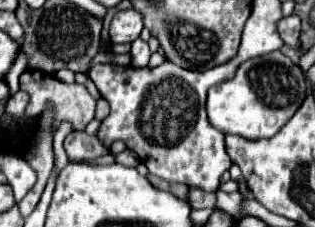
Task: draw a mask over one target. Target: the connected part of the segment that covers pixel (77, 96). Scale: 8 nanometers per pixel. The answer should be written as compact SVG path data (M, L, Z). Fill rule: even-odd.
M24 71L20 75L20 89L24 89L28 95L30 95L30 103L26 107L26 115L28 117L38 117L44 107L46 107L46 101L52 101L56 105L56 121L70 121L74 125L76 131L82 131L92 119L94 119L94 107L96 107L96 101L92 99L92 95L86 91L84 85L78 85L78 83L72 83L72 85L66 85L62 81L58 81L54 75L50 73L40 73L40 71Z

